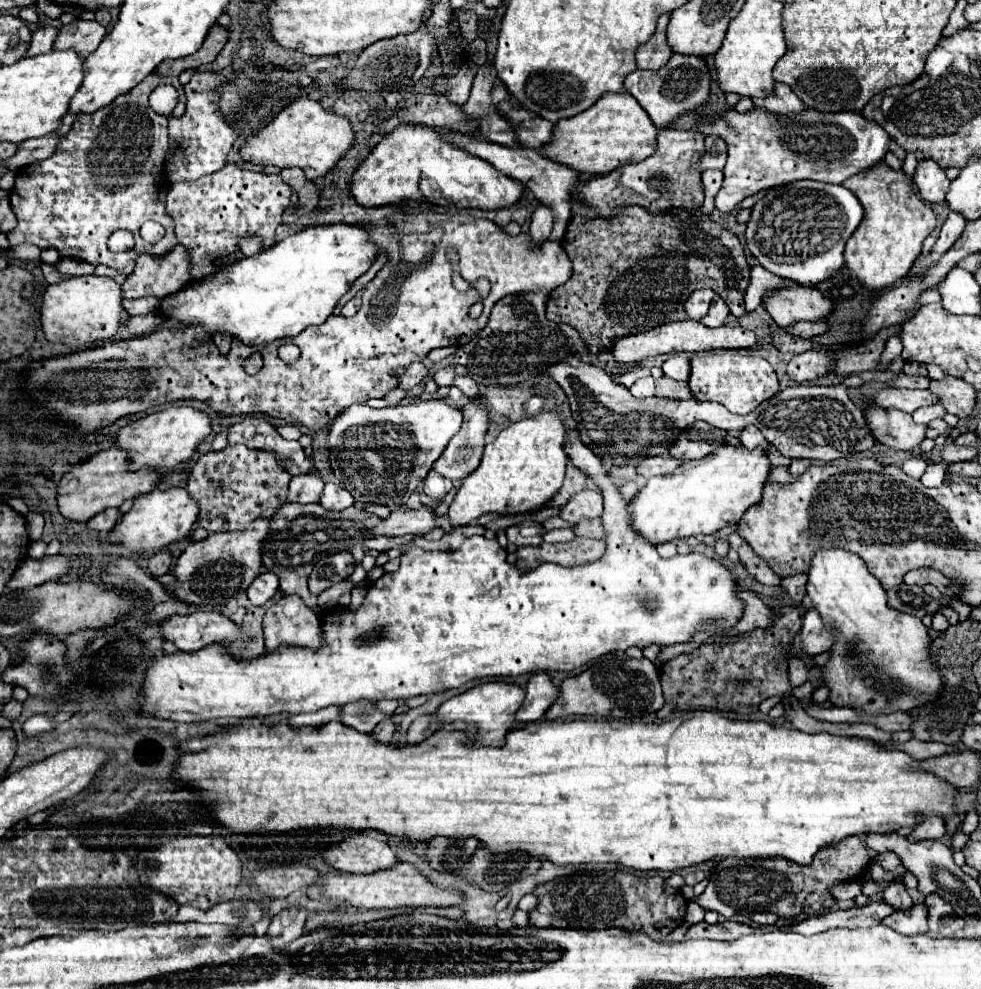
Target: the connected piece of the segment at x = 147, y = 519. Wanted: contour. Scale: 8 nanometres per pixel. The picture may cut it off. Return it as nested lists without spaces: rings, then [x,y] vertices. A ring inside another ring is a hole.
[[[171,486],[167,490],[155,488],[153,492],[135,498],[133,508],[123,514],[121,522],[115,526],[115,530],[111,530],[109,542],[125,544],[131,552],[159,552],[171,542],[191,536],[197,516],[199,504],[195,504],[193,496],[187,492],[185,486]]]

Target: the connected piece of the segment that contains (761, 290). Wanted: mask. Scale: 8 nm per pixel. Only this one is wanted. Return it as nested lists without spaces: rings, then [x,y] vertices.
[[[753,262],[751,264],[751,284],[749,284],[747,294],[745,294],[747,310],[753,312],[757,306],[761,306],[763,298],[769,292],[779,290],[779,288],[789,288],[789,286],[795,286],[795,282],[791,282],[787,278],[781,278],[781,276],[775,276],[775,274],[767,272],[761,264]]]

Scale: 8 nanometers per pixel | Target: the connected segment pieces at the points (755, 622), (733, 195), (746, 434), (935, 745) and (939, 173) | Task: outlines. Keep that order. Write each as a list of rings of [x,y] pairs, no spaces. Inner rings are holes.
[[[741,590],[739,592],[741,600],[745,602],[745,612],[743,612],[743,618],[735,624],[735,628],[731,628],[729,632],[721,632],[721,634],[729,634],[729,636],[735,636],[735,634],[745,634],[745,632],[751,632],[755,628],[767,628],[771,624],[771,608],[755,594],[755,592],[749,592],[749,590]]]
[[[763,108],[739,114],[729,110],[713,122],[699,122],[699,132],[721,136],[727,142],[729,158],[723,168],[725,180],[715,196],[721,212],[733,208],[759,190],[795,180],[821,180],[841,184],[847,178],[873,168],[889,152],[891,138],[879,124],[867,122],[859,112],[817,112],[807,110],[797,116],[773,116]]]
[[[747,426],[741,436],[739,436],[741,444],[747,448],[747,450],[755,450],[755,448],[763,448],[763,450],[769,450],[771,444],[767,444],[767,438],[759,432],[759,428],[755,426]]]
[[[911,738],[905,744],[893,744],[893,742],[889,742],[889,744],[903,750],[903,752],[909,752],[917,760],[925,760],[925,758],[939,756],[939,754],[945,754],[945,752],[957,752],[957,748],[945,746],[945,744],[939,744],[939,742],[919,742],[915,738]]]
[[[921,160],[917,164],[913,182],[915,182],[917,190],[919,190],[919,196],[927,204],[931,204],[931,206],[945,204],[949,180],[947,180],[943,168],[937,162],[933,162],[933,160]]]

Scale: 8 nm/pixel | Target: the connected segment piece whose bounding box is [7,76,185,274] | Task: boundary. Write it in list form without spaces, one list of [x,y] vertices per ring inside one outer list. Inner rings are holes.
[[[147,76],[133,90],[117,96],[111,106],[103,106],[93,114],[77,114],[71,132],[59,142],[65,148],[57,148],[51,158],[29,164],[17,174],[11,190],[11,208],[17,216],[17,226],[7,234],[11,246],[35,244],[41,250],[55,248],[61,258],[77,258],[95,266],[105,264],[123,274],[131,274],[137,254],[159,256],[177,244],[173,220],[165,212],[169,180],[163,174],[169,148],[169,118],[149,106],[149,94],[161,84],[173,84],[177,88],[179,102],[173,116],[181,116],[185,112],[181,82],[177,78]],[[93,148],[95,164],[91,160]],[[81,152],[85,152],[83,158],[77,156]],[[147,220],[165,226],[163,240],[149,244],[139,236],[139,228]],[[115,230],[129,230],[135,236],[133,252],[115,254],[107,248],[107,238]]]

